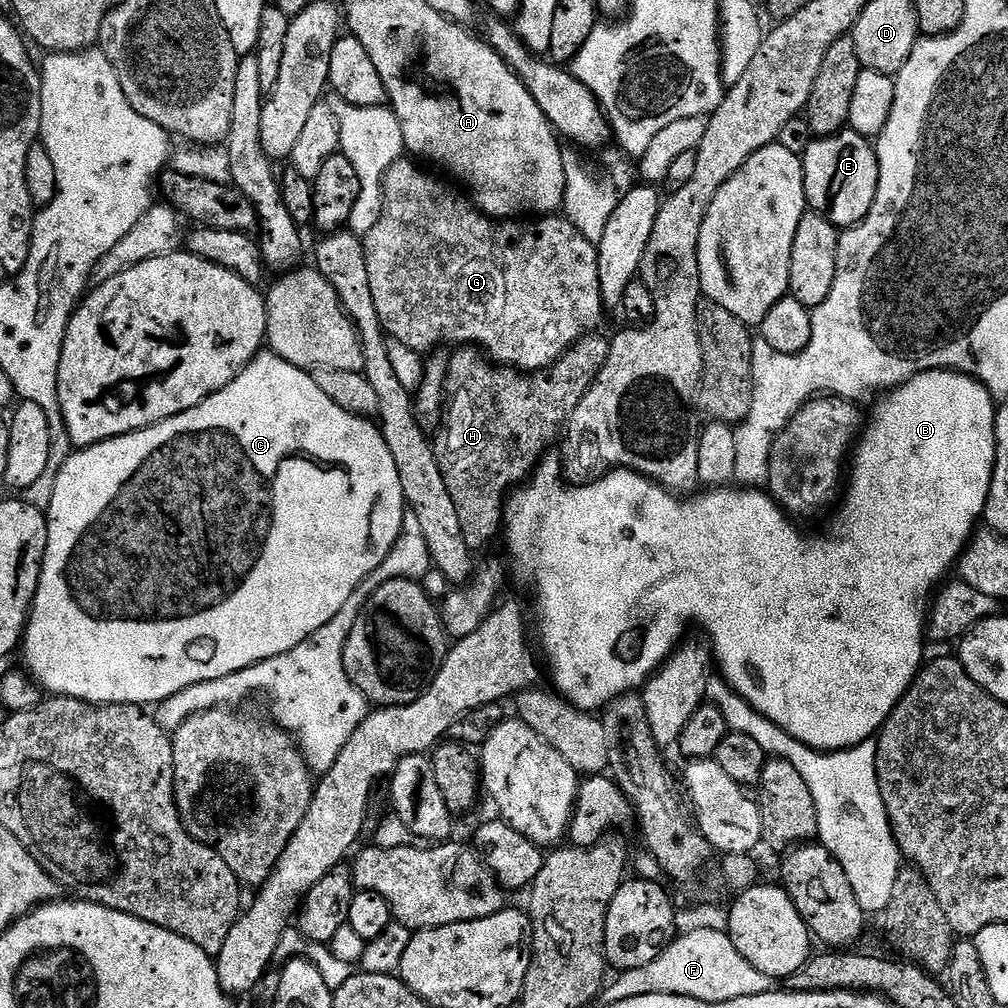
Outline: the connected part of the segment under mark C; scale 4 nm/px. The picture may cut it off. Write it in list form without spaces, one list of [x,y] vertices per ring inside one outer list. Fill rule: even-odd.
[[[271,350],[261,351],[259,356],[255,356],[242,369],[238,378],[234,378],[234,382],[230,382],[230,386],[218,390],[198,406],[194,406],[174,418],[164,420],[161,424],[151,424],[149,428],[143,428],[118,438],[103,440],[97,444],[91,444],[89,448],[73,451],[73,453],[73,456],[71,453],[65,459],[64,465],[57,471],[54,494],[50,498],[50,506],[46,510],[48,518],[46,554],[44,555],[43,564],[40,565],[40,581],[38,582],[36,597],[32,599],[32,610],[28,614],[28,627],[24,629],[22,637],[22,653],[24,652],[24,660],[28,663],[29,670],[27,669],[27,671],[30,673],[31,679],[45,693],[48,691],[48,694],[52,696],[73,696],[86,701],[88,704],[155,706],[198,682],[206,682],[214,678],[226,678],[238,670],[246,670],[250,666],[260,664],[263,660],[269,660],[294,650],[294,646],[298,646],[303,640],[312,639],[312,635],[318,629],[326,626],[326,622],[330,622],[330,618],[339,614],[342,606],[346,606],[350,594],[354,594],[354,590],[358,590],[358,586],[363,584],[369,574],[391,554],[394,542],[398,542],[400,531],[404,525],[406,505],[404,491],[402,490],[402,478],[398,478],[398,466],[394,464],[394,454],[390,454],[390,446],[386,444],[386,438],[380,432],[379,423],[363,416],[355,416],[353,412],[342,410],[342,406],[338,406],[338,402],[330,402],[330,397],[319,388],[315,375],[309,374],[305,369],[294,366],[290,362],[286,362]]]

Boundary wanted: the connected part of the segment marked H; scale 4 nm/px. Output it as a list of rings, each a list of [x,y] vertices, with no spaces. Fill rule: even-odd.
[[[585,334],[581,336],[575,345],[569,348],[555,364],[550,365],[549,368],[541,368],[538,372],[522,372],[515,368],[501,366],[489,359],[481,349],[475,346],[460,346],[453,351],[456,353],[453,354],[452,360],[449,359],[447,361],[446,424],[448,420],[448,429],[444,432],[444,452],[442,448],[439,457],[442,478],[446,478],[446,490],[450,490],[450,498],[454,498],[454,506],[458,510],[458,518],[462,521],[462,532],[466,537],[466,546],[470,546],[474,550],[480,550],[480,548],[486,547],[495,536],[499,537],[501,535],[506,501],[509,499],[510,493],[517,486],[523,485],[531,477],[532,473],[536,471],[542,457],[551,449],[548,447],[555,442],[556,435],[559,432],[561,435],[562,429],[571,421],[572,411],[578,406],[578,402],[582,402],[582,398],[588,393],[590,386],[598,378],[602,366],[606,366],[609,341],[607,339],[603,340],[602,337],[596,335],[600,334]]]

